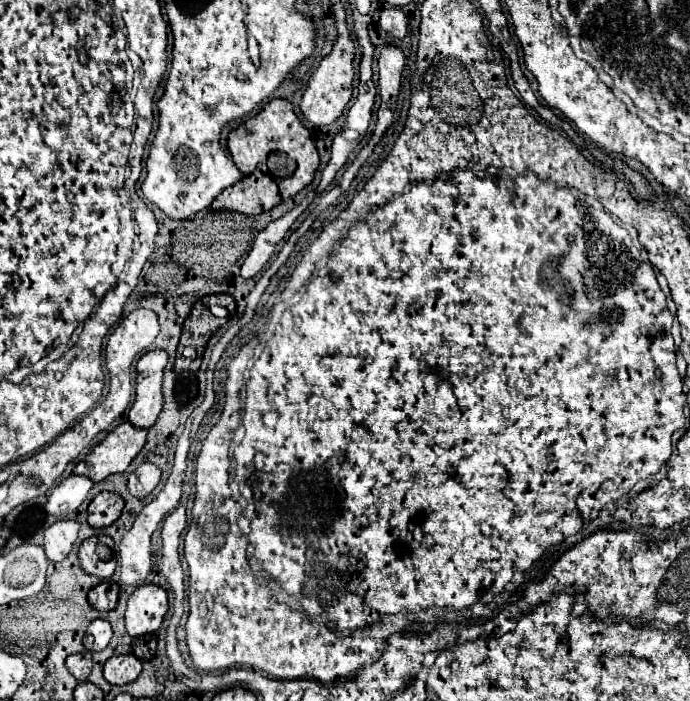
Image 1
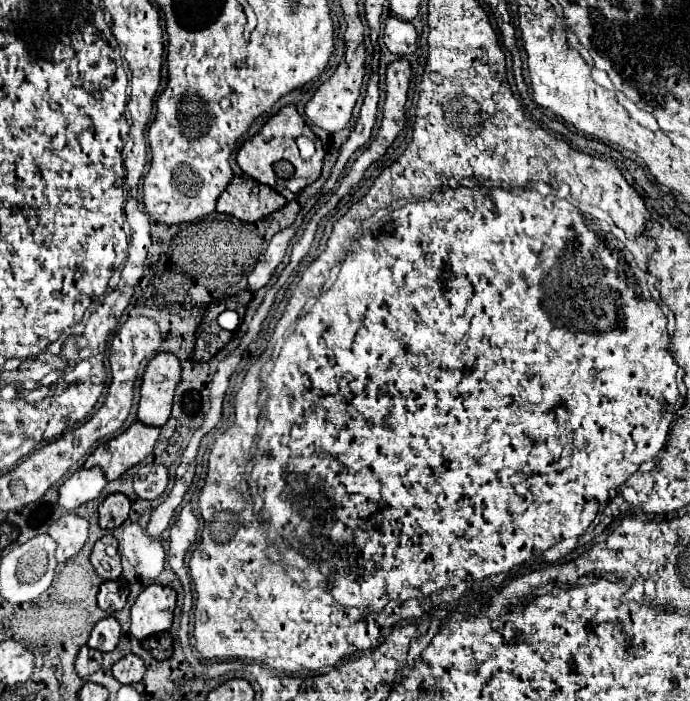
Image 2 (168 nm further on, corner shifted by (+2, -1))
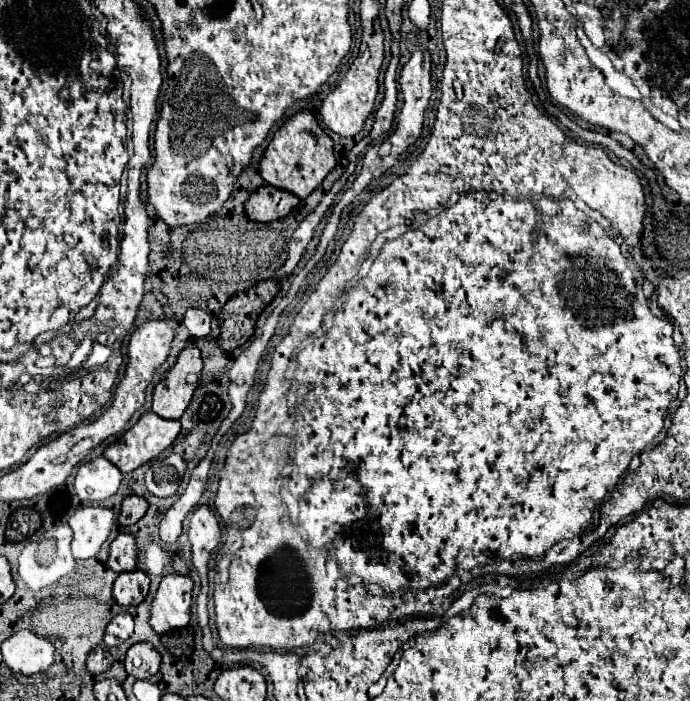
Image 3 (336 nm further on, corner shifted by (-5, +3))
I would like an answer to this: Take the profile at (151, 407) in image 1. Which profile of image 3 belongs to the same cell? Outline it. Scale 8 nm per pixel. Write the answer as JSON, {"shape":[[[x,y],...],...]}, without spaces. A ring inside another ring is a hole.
{"shape":[[[188,347],[180,351],[176,363],[156,383],[152,395],[152,411],[166,419],[180,419],[188,407],[194,389],[200,383],[202,355],[200,349]]]}

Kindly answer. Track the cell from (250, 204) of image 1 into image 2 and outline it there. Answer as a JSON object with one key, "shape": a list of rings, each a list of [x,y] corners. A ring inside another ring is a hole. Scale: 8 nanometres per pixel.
{"shape":[[[233,177],[227,191],[219,197],[217,211],[243,219],[245,223],[255,223],[285,205],[285,197],[275,189],[255,183],[255,179]]]}

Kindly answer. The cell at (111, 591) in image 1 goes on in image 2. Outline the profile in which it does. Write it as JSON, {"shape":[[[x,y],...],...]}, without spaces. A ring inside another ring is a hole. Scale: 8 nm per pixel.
{"shape":[[[115,579],[115,581],[105,581],[105,583],[99,587],[97,601],[99,601],[99,607],[101,607],[101,609],[105,609],[105,611],[109,611],[109,613],[115,613],[115,611],[119,611],[119,609],[125,607],[127,595],[129,595],[129,585],[127,585],[127,581]]]}

